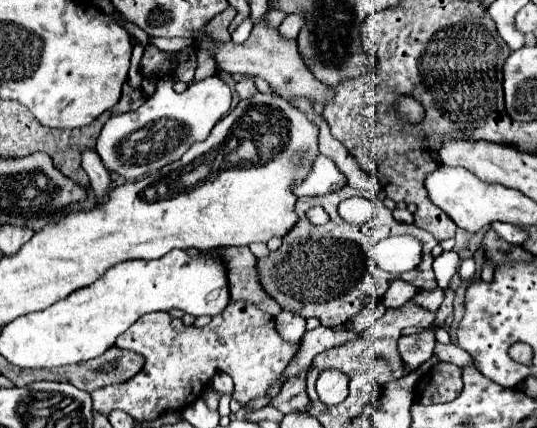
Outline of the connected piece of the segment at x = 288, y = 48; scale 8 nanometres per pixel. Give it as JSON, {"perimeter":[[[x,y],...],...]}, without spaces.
{"perimeter":[[[264,19],[252,29],[248,41],[244,41],[242,45],[234,45],[224,43],[224,45],[208,45],[214,51],[214,59],[218,63],[218,67],[230,75],[258,75],[262,79],[266,79],[270,83],[270,87],[282,95],[284,99],[306,99],[312,105],[320,103],[320,105],[328,105],[334,99],[334,91],[320,83],[318,79],[314,79],[314,75],[310,75],[308,67],[304,65],[298,49],[296,49],[296,41],[286,41],[278,35],[276,29],[268,29],[264,27]]]}

